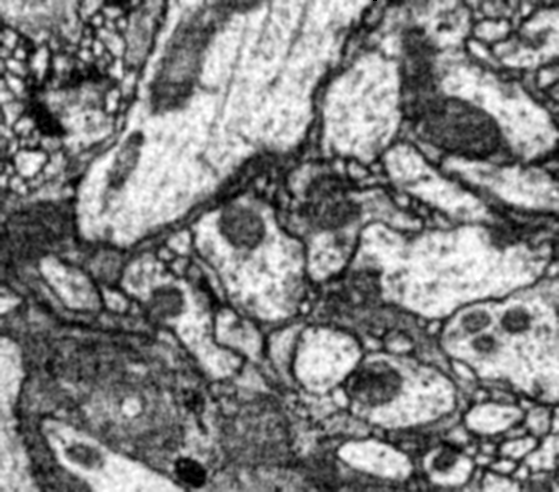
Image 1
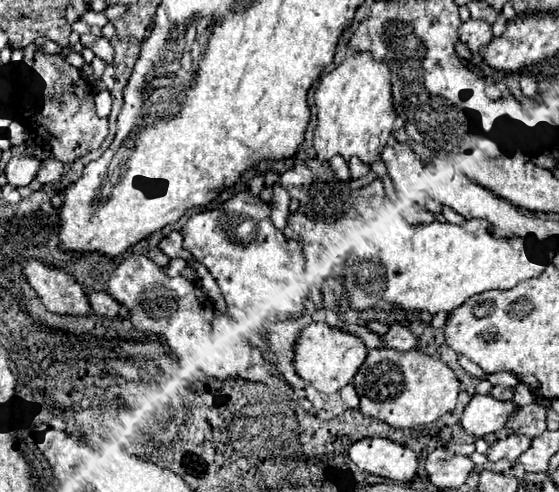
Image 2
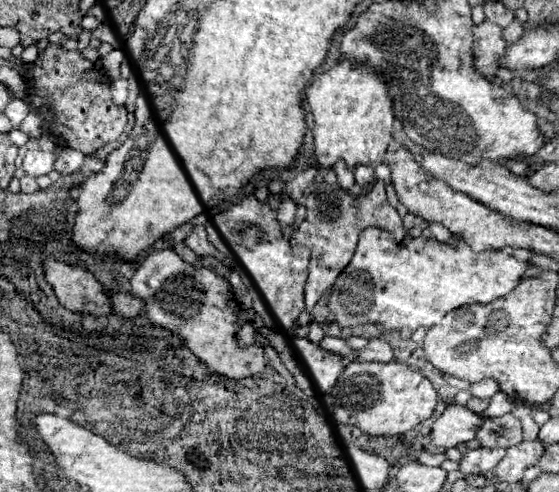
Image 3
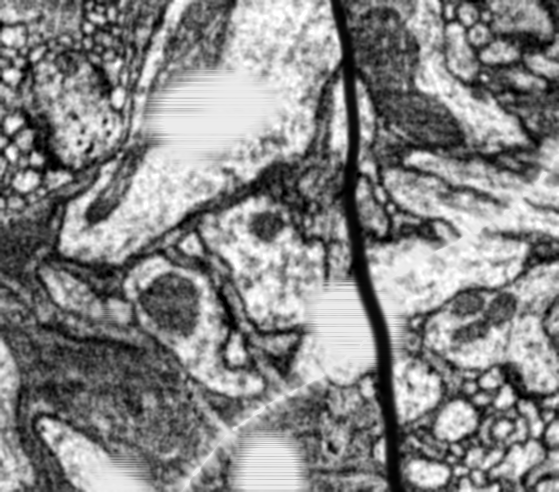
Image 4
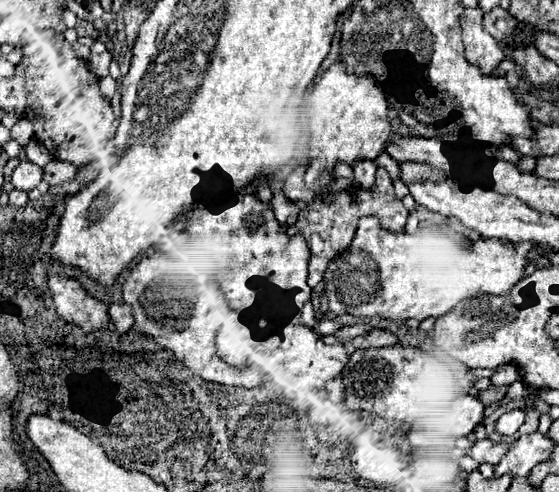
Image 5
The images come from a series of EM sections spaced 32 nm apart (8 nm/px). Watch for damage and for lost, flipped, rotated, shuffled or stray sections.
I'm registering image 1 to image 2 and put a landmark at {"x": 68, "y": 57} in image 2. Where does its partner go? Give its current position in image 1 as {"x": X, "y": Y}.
{"x": 80, "y": 52}

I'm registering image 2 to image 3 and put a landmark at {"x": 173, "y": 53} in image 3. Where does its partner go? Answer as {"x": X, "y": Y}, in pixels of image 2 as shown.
{"x": 190, "y": 53}

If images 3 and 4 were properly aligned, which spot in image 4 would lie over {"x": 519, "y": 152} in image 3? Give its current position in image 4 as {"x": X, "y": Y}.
{"x": 518, "y": 151}

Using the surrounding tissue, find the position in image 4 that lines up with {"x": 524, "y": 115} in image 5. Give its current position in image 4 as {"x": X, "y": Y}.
{"x": 512, "y": 125}

